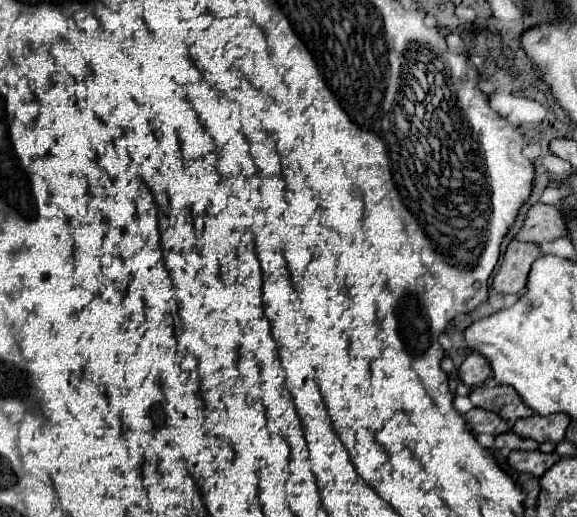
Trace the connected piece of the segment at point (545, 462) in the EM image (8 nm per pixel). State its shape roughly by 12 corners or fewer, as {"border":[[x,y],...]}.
{"border":[[513,450],[509,466],[533,476],[545,474],[559,456]]}

